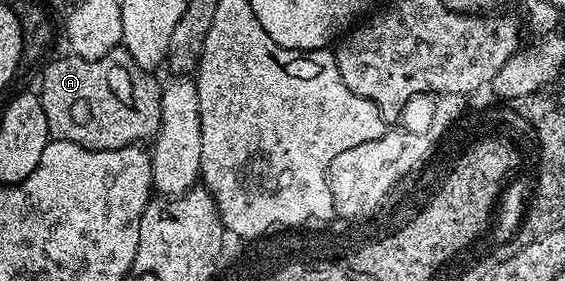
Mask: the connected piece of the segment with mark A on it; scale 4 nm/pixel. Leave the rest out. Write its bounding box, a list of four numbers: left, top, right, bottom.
[40,49,160,151]

